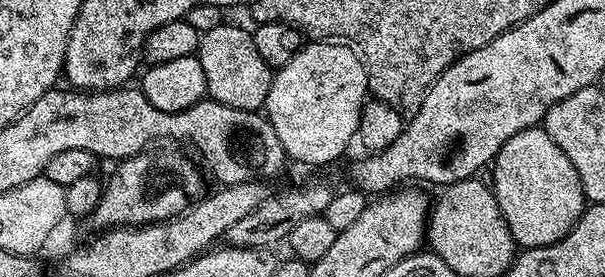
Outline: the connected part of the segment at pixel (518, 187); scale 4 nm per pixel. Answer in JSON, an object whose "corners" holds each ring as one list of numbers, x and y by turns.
{"corners":[[545,128,525,129,508,138,494,157,493,169,494,198,522,249,544,247,564,239,587,208,580,175,572,167,572,159,556,147]]}

